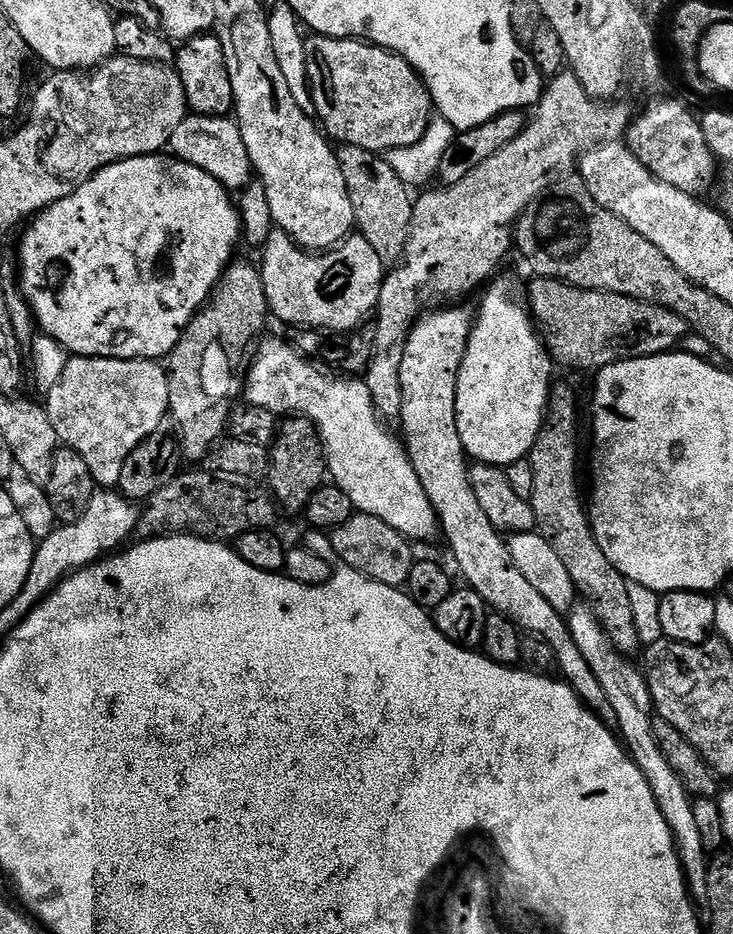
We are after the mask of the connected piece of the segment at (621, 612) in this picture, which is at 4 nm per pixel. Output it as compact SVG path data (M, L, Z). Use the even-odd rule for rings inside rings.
M553 383L548 393L548 404L544 407L544 421L538 430L538 438L534 442L532 451L528 453L526 459L534 466L534 494L532 495L532 509L536 519L535 531L539 532L546 542L556 553L558 558L562 558L566 571L570 573L570 578L576 584L576 591L581 597L586 599L587 607L598 618L602 630L614 642L614 646L619 652L625 654L639 653L642 645L638 638L638 628L634 626L634 612L630 607L629 581L602 554L602 546L598 546L598 538L594 538L592 521L588 519L588 509L586 500L580 497L580 476L576 473L576 450L578 448L578 430L580 428L580 408L576 405L576 392L568 384Z

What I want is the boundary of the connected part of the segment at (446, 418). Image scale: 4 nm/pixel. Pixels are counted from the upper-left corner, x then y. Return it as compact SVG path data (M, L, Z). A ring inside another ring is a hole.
M440 306L425 312L408 335L400 367L402 410L398 423L404 430L402 443L414 466L414 474L418 474L418 482L422 482L422 490L426 490L426 498L430 498L430 506L434 506L442 540L444 536L453 558L456 559L457 566L460 567L461 574L464 575L463 583L474 589L493 613L500 613L512 621L516 628L525 633L533 632L538 639L545 640L549 650L552 651L553 658L556 659L557 666L560 667L559 675L576 691L576 697L591 708L601 720L612 722L614 710L610 710L606 690L602 690L598 678L594 678L594 670L590 670L586 658L582 658L582 650L578 650L577 644L574 643L567 619L558 610L554 610L554 606L550 606L550 602L546 602L546 598L542 598L542 594L538 594L538 590L530 586L530 581L518 571L518 566L514 566L505 537L490 522L490 518L486 518L482 505L478 503L478 498L474 494L474 486L470 486L468 473L470 457L462 446L462 438L458 434L456 421L456 391L462 358L466 354L466 346L472 333L474 316L471 311L468 313L466 309L456 307L460 306Z

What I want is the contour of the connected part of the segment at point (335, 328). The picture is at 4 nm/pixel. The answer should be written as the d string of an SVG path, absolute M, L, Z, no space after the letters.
M274 230L262 249L264 257L258 260L258 267L262 274L262 286L266 288L266 302L269 313L276 316L284 324L297 324L300 330L321 330L325 328L328 334L348 334L364 319L371 317L376 310L376 303L384 285L386 265L374 246L366 242L359 234L353 234L342 244L331 250L309 254L305 249L298 247L284 232Z

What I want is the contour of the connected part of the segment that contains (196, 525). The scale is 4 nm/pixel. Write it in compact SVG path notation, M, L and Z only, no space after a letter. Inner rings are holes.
M207 470L199 471L181 471L170 482L166 482L158 494L146 501L135 530L140 540L187 534L201 536L203 540L232 542L237 536L246 534L246 530L273 527L278 505L267 487L241 482Z

